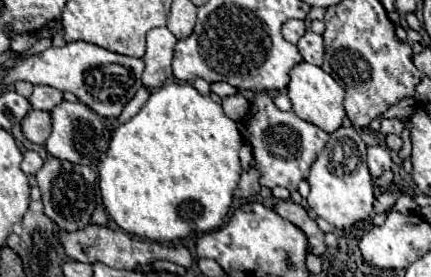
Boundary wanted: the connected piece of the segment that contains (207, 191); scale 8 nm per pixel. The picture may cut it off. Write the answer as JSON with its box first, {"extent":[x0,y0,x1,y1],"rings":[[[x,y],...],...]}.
{"extent":[98,82,242,242],"rings":[[[170,82],[158,90],[154,90],[148,98],[148,102],[140,108],[140,112],[128,120],[126,124],[122,124],[112,140],[110,140],[110,146],[108,146],[106,152],[100,157],[100,163],[98,165],[98,186],[100,186],[100,194],[102,194],[102,202],[104,202],[104,208],[106,212],[114,218],[114,222],[130,232],[130,234],[136,234],[140,238],[148,238],[148,240],[154,240],[154,242],[170,242],[170,240],[178,240],[178,238],[186,238],[192,230],[200,230],[200,232],[210,232],[210,230],[216,230],[224,216],[228,214],[230,210],[230,204],[232,204],[232,196],[234,196],[234,188],[240,180],[240,158],[238,158],[238,150],[242,146],[242,136],[238,132],[238,126],[234,120],[230,120],[222,106],[216,104],[210,96],[202,96],[192,84],[188,82]]]}

